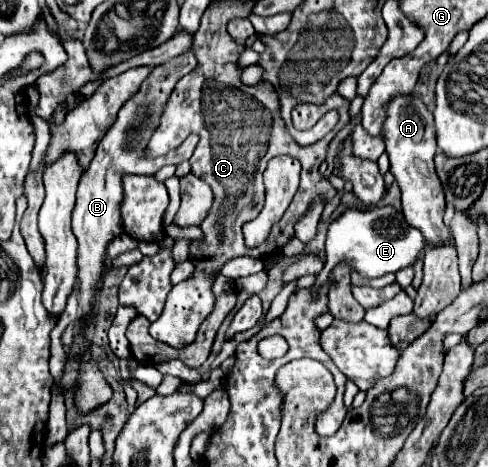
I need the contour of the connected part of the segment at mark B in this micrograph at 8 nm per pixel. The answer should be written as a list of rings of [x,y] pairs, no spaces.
[[[186,51],[178,57],[174,57],[168,63],[162,63],[158,67],[152,69],[152,73],[148,75],[148,79],[142,83],[142,87],[136,91],[136,95],[132,99],[128,99],[122,109],[118,111],[118,117],[114,121],[114,125],[110,127],[110,131],[102,137],[102,141],[98,143],[96,155],[92,159],[92,163],[88,165],[86,173],[82,175],[80,183],[78,183],[78,195],[76,195],[76,207],[72,213],[72,231],[78,239],[78,279],[80,279],[80,307],[82,307],[82,319],[88,321],[92,311],[94,311],[94,301],[96,301],[96,287],[100,283],[100,277],[104,273],[104,253],[106,253],[106,245],[110,243],[110,239],[114,239],[116,235],[122,233],[122,219],[120,219],[120,211],[118,205],[122,203],[122,177],[126,173],[132,175],[152,175],[158,169],[162,169],[168,163],[182,163],[186,159],[192,157],[200,137],[198,135],[190,135],[186,137],[184,145],[180,145],[178,149],[170,151],[164,157],[158,159],[140,159],[142,151],[148,143],[148,137],[152,135],[158,117],[162,113],[162,105],[166,101],[166,97],[170,95],[170,91],[174,89],[176,81],[190,73],[196,67],[196,55],[192,55],[192,51]]]

